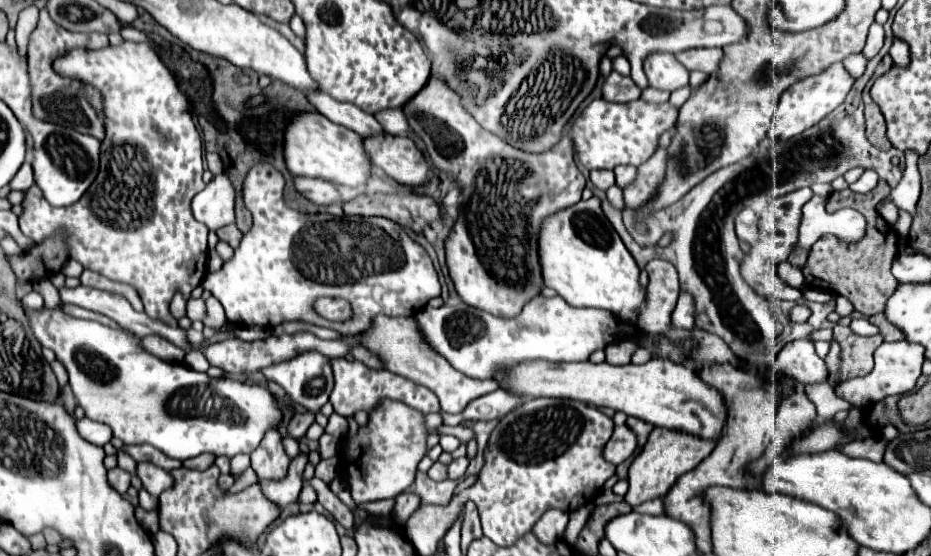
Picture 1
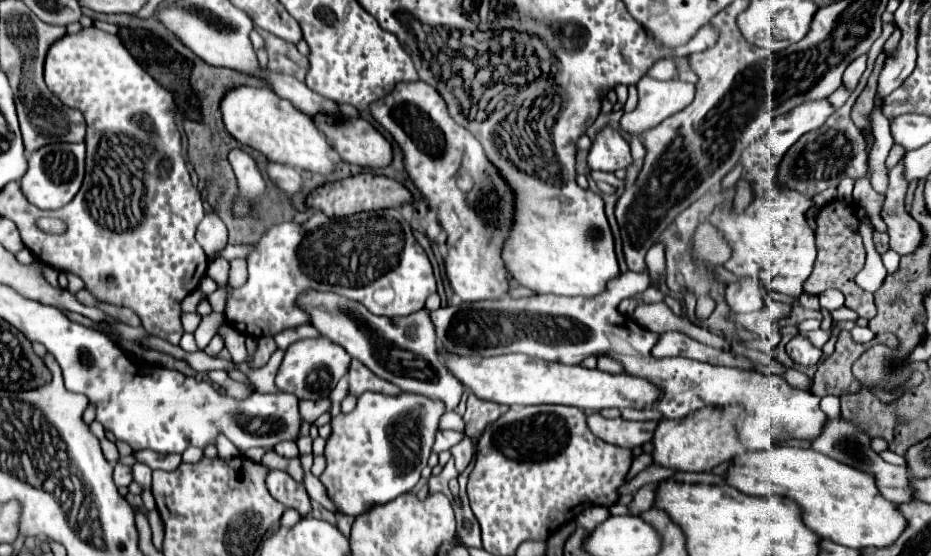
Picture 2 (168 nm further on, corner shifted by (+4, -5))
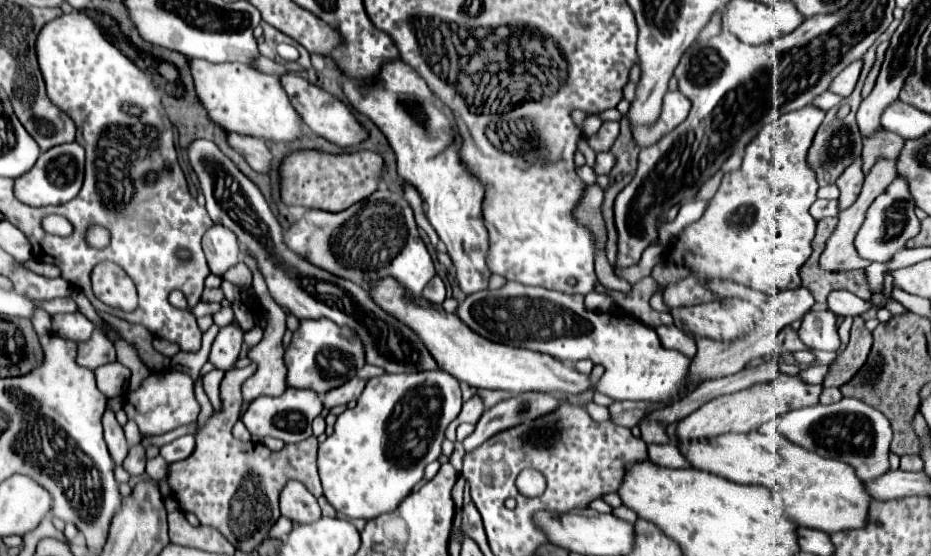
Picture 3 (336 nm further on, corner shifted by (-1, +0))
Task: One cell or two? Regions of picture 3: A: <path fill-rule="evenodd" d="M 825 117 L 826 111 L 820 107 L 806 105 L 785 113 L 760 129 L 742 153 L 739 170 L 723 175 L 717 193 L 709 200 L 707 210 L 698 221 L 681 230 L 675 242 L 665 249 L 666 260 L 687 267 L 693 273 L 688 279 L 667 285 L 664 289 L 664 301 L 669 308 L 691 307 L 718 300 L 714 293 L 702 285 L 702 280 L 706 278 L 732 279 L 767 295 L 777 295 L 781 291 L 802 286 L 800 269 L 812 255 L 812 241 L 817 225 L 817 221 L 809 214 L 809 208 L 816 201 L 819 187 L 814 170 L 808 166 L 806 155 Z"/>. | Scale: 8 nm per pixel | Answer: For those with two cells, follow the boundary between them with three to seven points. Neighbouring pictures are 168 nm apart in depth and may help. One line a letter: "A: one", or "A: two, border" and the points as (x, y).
A: one

